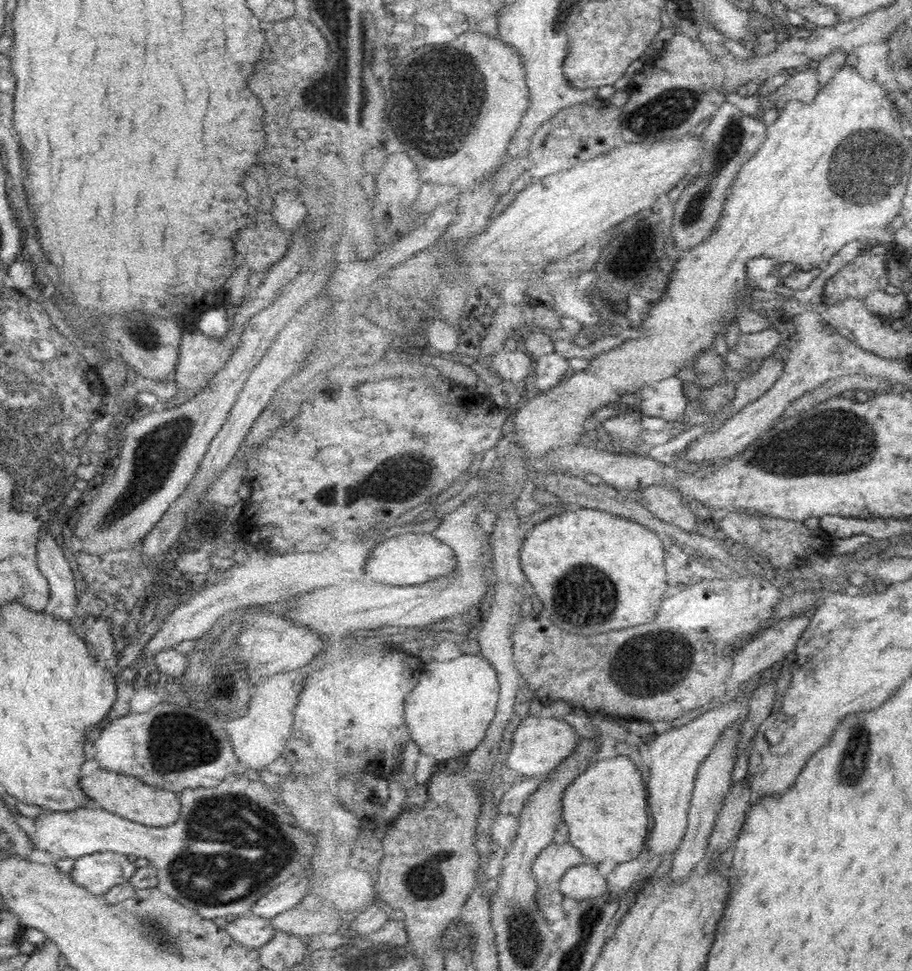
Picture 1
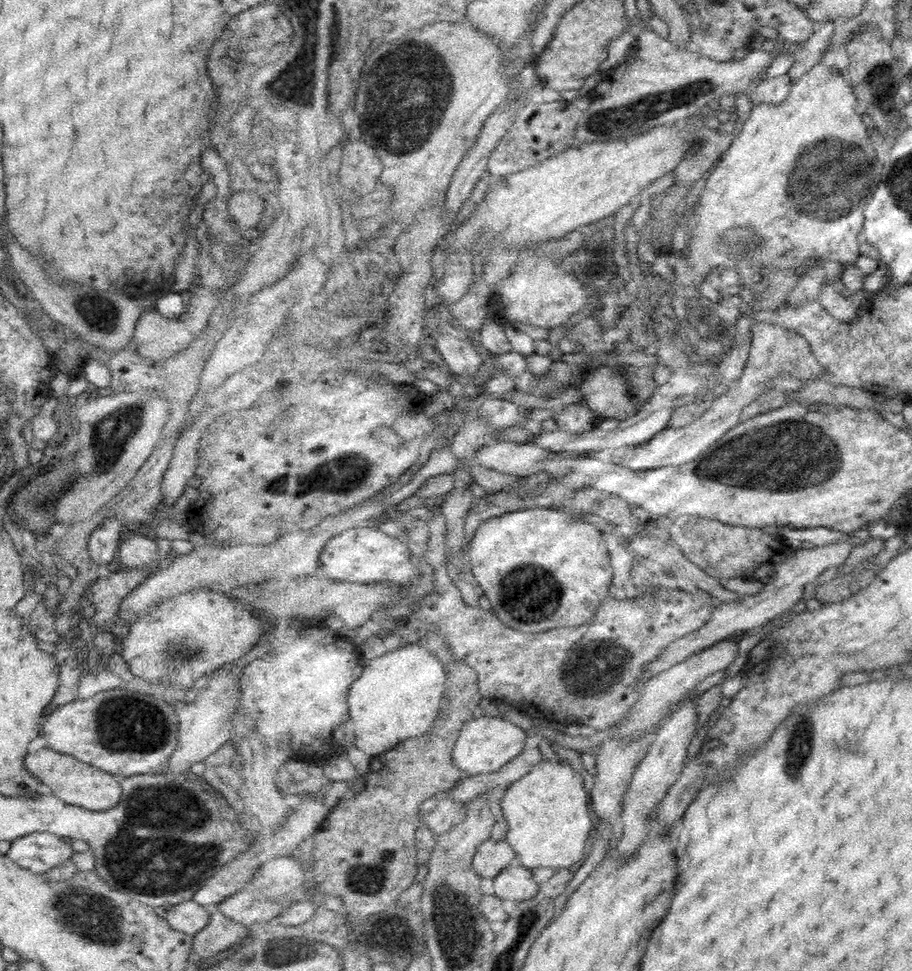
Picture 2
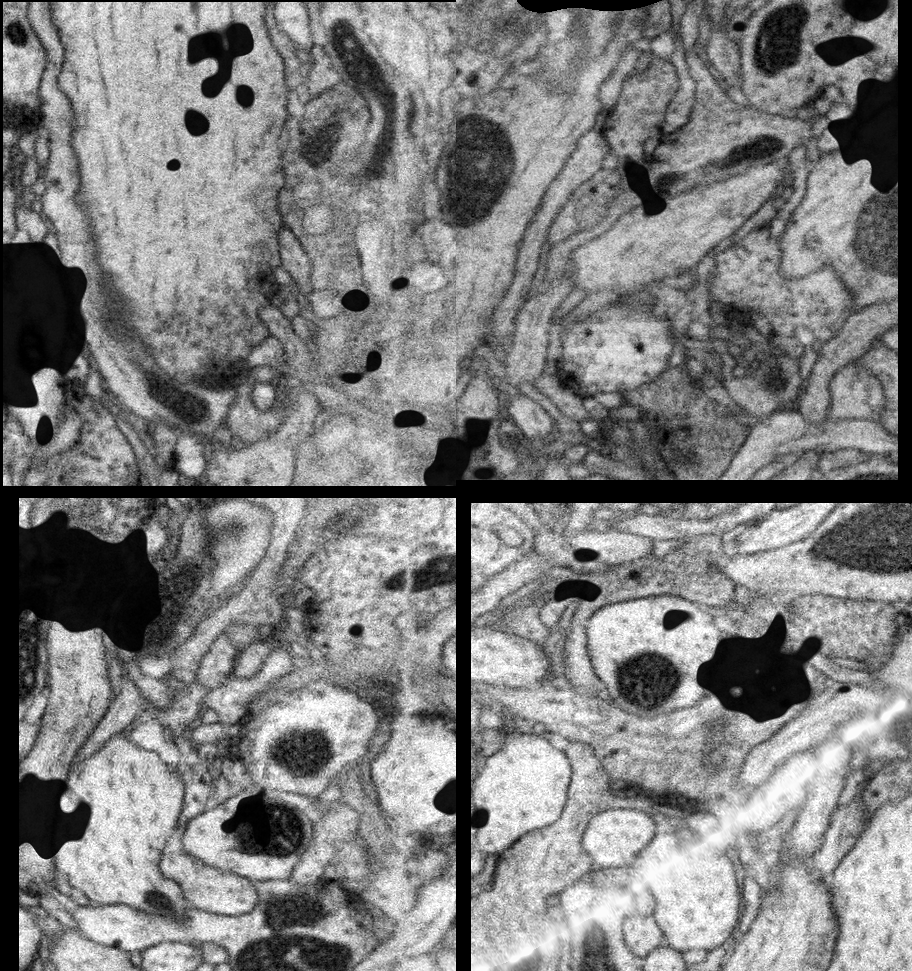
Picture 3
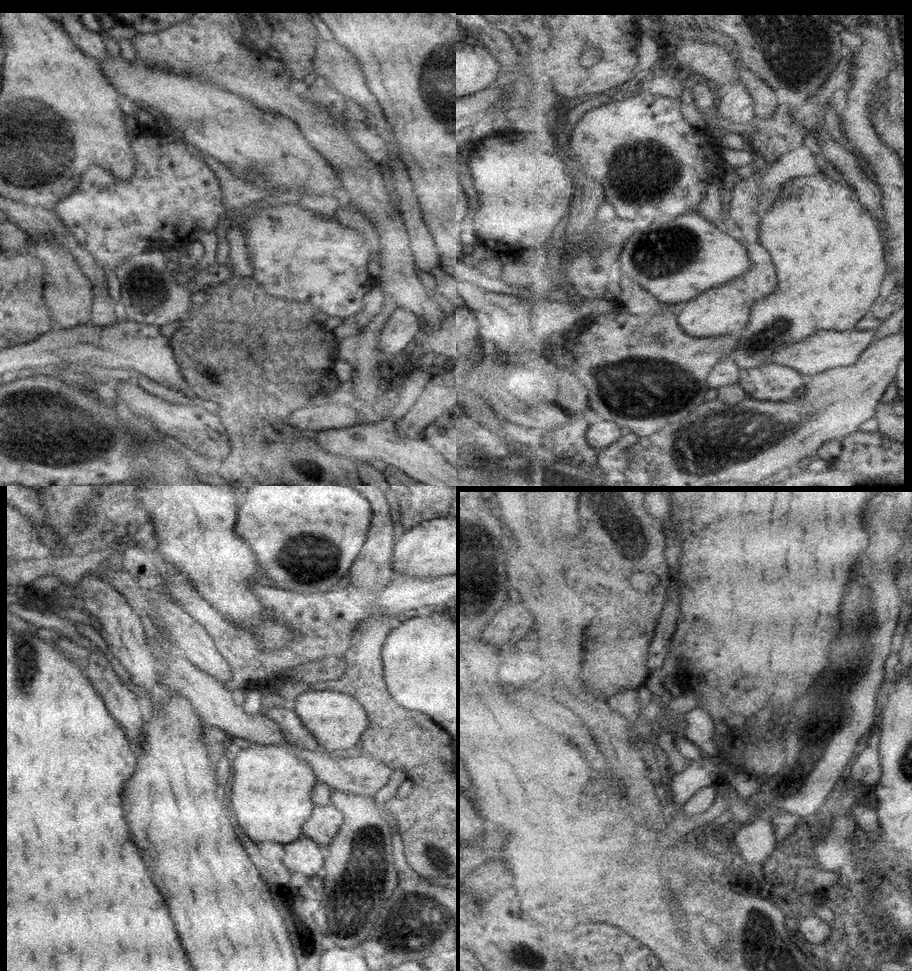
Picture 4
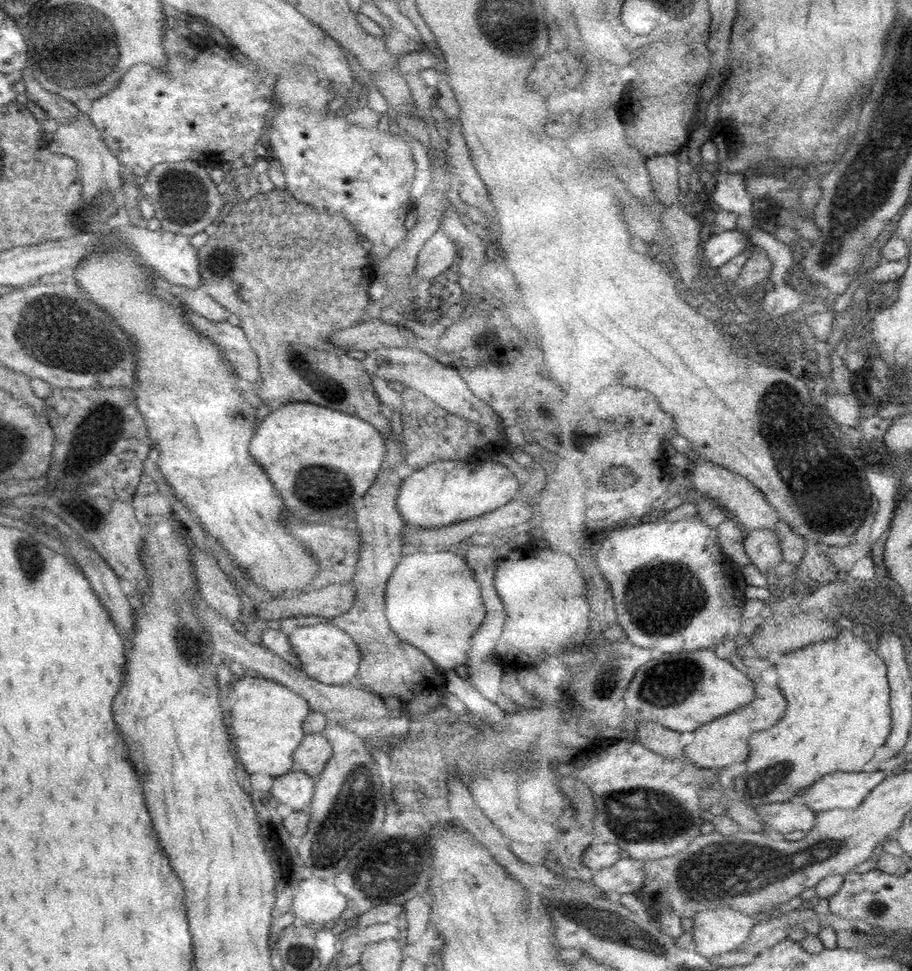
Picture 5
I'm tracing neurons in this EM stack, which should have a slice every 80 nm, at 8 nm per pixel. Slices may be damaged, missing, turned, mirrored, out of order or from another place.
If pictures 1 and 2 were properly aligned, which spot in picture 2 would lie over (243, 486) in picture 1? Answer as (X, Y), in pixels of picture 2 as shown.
(194, 474)

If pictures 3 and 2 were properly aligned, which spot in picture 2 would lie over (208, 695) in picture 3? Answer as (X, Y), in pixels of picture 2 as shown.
(86, 588)

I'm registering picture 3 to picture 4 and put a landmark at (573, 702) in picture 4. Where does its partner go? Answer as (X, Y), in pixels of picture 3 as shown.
(373, 308)

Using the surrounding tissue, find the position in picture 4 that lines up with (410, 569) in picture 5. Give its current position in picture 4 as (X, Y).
(405, 630)

